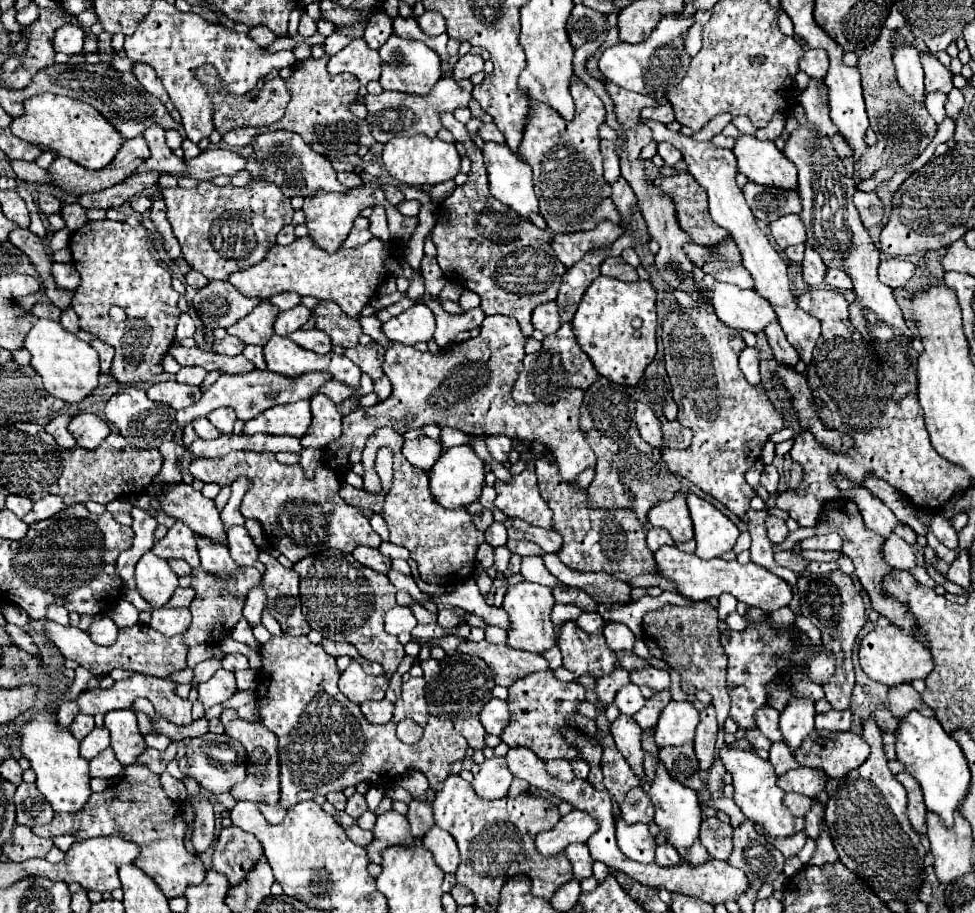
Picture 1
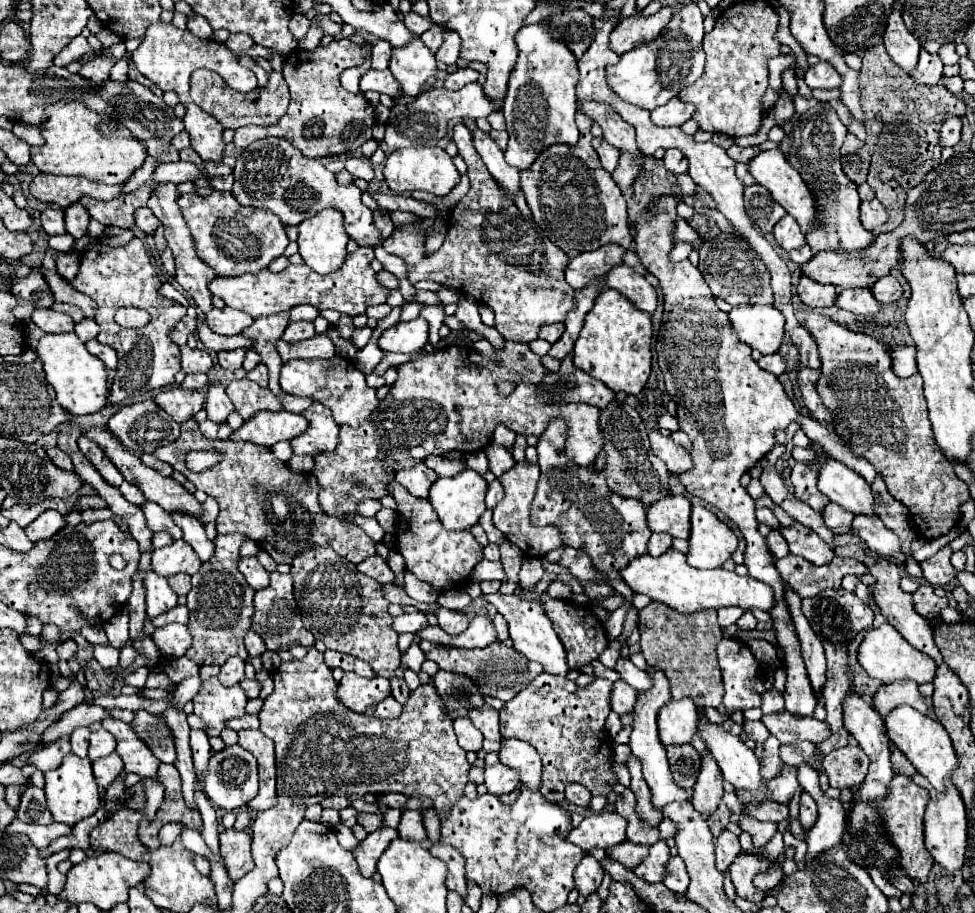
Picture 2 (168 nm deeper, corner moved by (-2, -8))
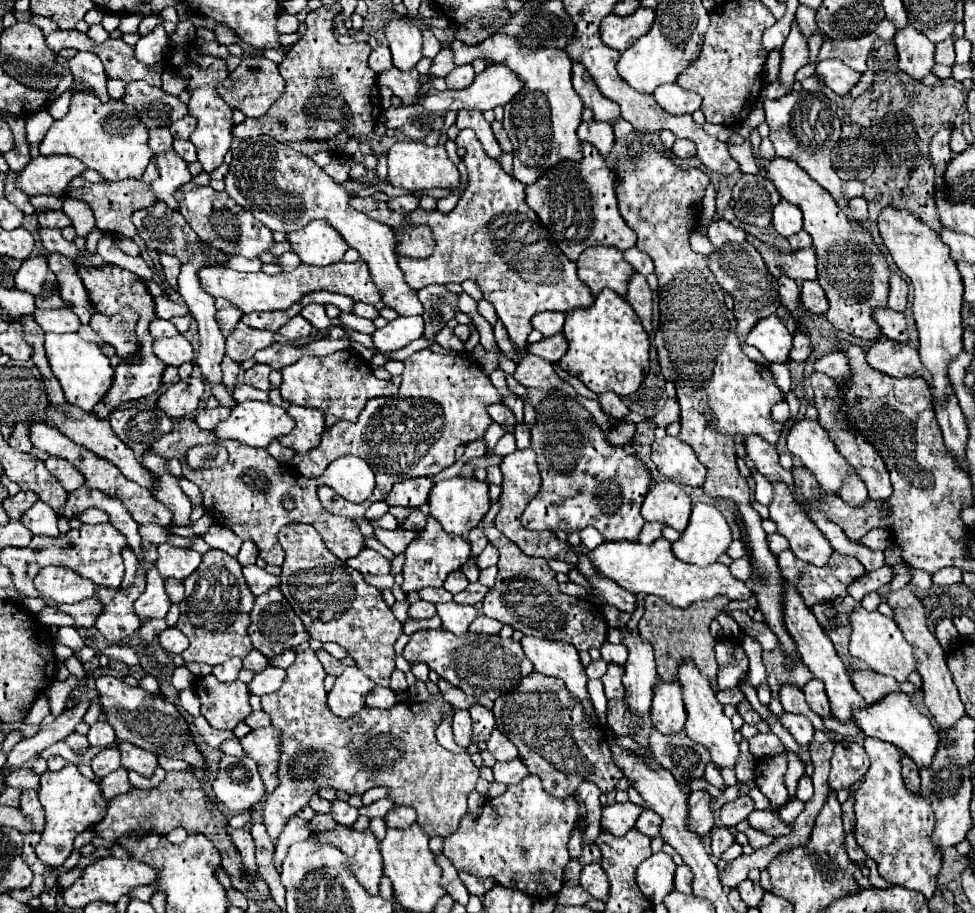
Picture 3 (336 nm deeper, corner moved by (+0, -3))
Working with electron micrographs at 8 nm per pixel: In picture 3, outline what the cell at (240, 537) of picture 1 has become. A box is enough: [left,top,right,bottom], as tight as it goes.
[244,564,280,596]

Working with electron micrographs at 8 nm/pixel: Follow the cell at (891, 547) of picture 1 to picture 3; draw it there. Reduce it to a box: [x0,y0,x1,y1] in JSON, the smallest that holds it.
[840,476,868,506]

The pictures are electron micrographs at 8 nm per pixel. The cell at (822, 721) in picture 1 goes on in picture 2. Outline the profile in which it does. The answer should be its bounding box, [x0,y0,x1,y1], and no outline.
[760,713,830,743]

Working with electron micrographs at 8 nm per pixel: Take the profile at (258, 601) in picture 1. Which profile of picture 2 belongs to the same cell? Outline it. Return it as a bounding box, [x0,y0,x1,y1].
[244,627,266,655]

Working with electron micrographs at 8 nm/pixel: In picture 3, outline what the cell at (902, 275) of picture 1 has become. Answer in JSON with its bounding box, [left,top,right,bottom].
[888,274,908,312]

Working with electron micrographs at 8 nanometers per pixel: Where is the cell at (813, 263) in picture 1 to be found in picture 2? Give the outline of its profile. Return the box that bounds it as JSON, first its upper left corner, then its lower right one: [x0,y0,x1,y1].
[798,275,836,307]

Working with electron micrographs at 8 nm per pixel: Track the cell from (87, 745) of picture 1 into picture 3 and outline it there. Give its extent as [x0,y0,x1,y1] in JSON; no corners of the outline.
[88,722,116,748]

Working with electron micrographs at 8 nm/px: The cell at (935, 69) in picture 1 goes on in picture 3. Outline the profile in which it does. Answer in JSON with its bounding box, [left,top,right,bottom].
[894,24,934,78]

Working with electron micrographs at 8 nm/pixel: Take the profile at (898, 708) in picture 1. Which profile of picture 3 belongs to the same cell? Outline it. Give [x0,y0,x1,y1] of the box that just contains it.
[850,670,900,704]

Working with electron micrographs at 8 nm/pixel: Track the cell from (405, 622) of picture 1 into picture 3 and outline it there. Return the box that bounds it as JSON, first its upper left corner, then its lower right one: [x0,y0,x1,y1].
[408,600,436,618]

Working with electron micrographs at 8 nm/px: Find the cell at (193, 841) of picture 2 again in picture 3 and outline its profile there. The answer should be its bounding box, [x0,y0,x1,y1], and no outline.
[274,816,312,870]

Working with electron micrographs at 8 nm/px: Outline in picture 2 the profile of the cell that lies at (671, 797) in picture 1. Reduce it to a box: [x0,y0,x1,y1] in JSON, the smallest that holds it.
[630,667,690,813]

